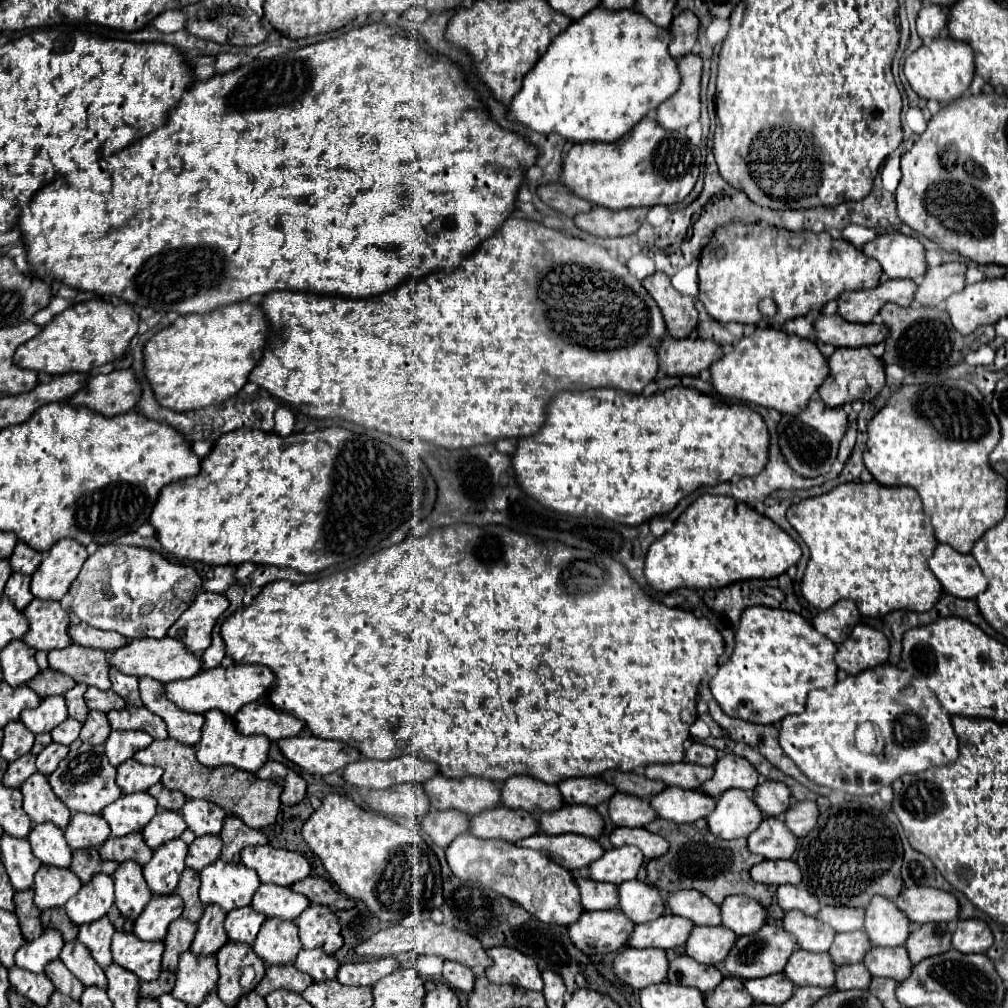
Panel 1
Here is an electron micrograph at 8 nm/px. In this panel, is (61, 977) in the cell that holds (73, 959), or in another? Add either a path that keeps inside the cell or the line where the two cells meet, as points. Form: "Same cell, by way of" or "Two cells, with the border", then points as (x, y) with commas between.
Two cells, with the border (59, 960), (62, 961), (62, 963), (64, 963), (64, 965), (66, 965), (66, 967), (82, 982), (82, 985), (84, 985), (85, 988)

